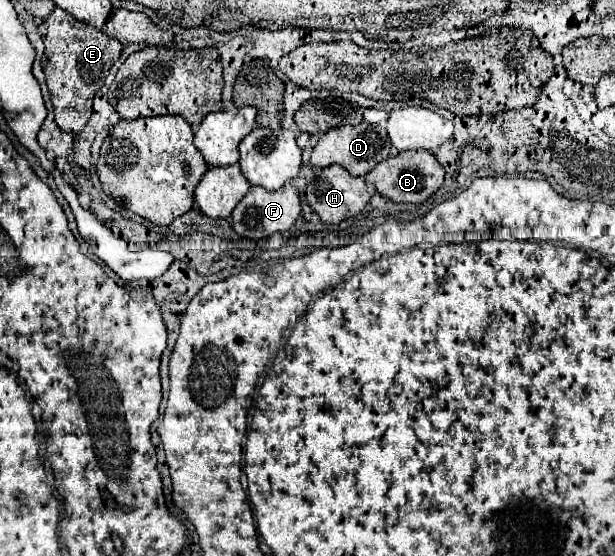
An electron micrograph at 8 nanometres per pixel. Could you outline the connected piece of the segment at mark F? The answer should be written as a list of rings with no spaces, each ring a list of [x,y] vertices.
[[[284,185],[276,191],[268,191],[264,187],[250,187],[250,191],[232,211],[232,229],[242,239],[260,241],[260,239],[268,239],[274,233],[288,231],[298,217],[300,217],[300,197],[296,187]]]

